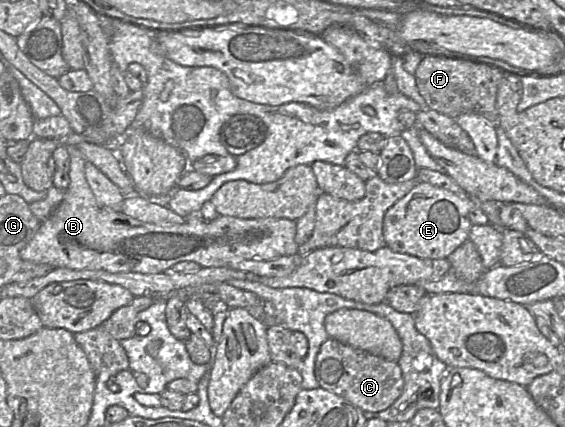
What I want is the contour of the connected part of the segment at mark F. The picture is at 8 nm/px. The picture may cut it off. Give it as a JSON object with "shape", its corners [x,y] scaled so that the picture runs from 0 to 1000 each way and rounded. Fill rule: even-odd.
{"shape":[[[754,133],[745,136],[733,180],[740,215],[750,232],[756,255],[770,258],[802,279],[825,265],[844,267],[878,300],[885,293],[885,279],[878,255],[880,213],[887,190],[897,173],[901,169],[876,150],[844,150],[816,141]]]}

